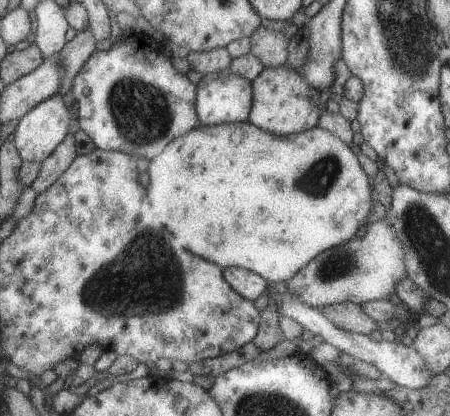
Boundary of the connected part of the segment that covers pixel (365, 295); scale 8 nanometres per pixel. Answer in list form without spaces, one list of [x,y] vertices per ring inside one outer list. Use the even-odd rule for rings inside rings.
[[[387,215],[383,218],[375,218],[367,224],[367,230],[363,237],[354,235],[343,244],[337,244],[328,250],[321,251],[313,259],[309,260],[289,281],[286,281],[288,290],[296,295],[307,305],[322,308],[326,305],[351,302],[362,304],[369,300],[388,300],[393,293],[396,293],[396,285],[406,278],[404,247],[397,237],[395,230],[391,227]]]

